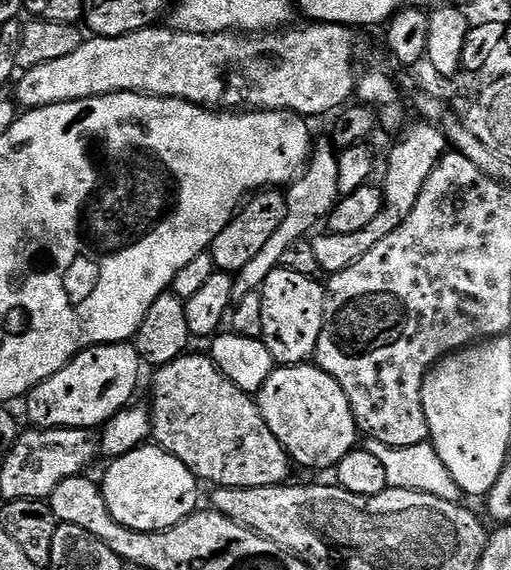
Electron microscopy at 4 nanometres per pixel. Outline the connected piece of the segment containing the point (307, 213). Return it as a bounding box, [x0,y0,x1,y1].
[233,142,341,302]

